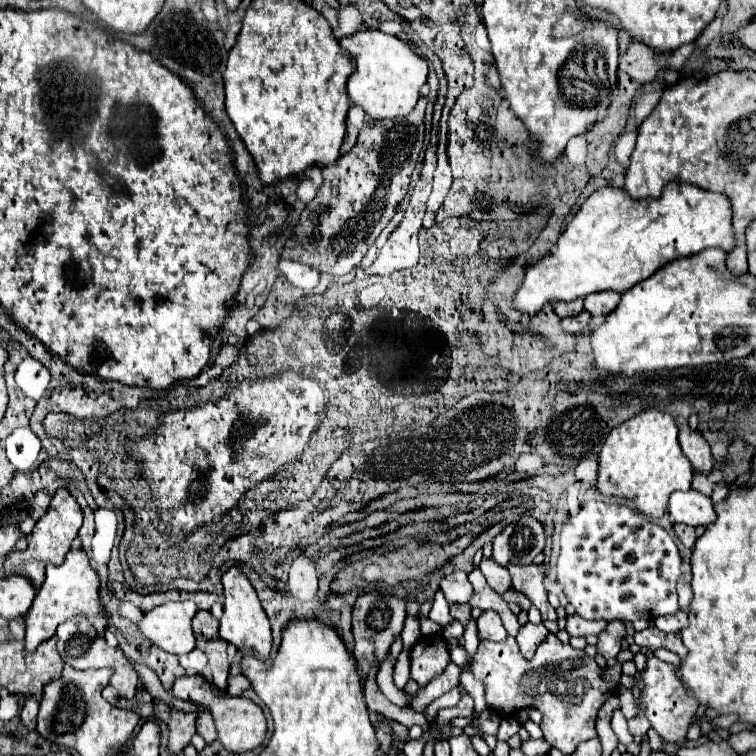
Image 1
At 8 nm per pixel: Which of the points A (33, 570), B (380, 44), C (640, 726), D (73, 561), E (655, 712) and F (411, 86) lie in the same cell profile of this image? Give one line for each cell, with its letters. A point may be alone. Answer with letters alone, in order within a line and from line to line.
A
B F
C
D
E

